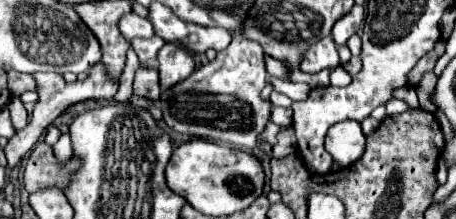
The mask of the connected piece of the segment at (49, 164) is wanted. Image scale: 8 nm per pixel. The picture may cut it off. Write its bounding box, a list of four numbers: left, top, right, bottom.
[23,141,77,193]

